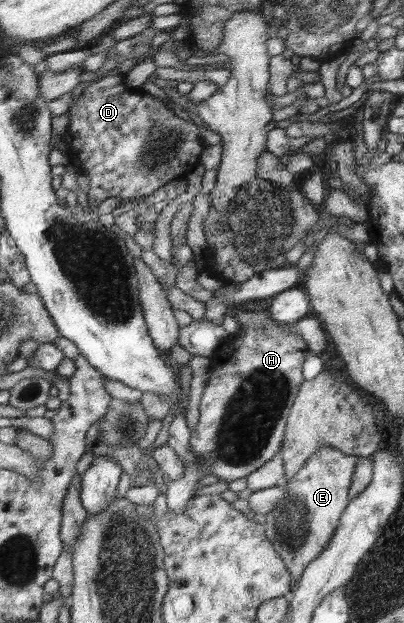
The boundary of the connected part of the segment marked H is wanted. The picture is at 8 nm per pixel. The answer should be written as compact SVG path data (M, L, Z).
M271 317L242 327L243 331L230 335L210 359L212 370L199 404L199 421L189 437L193 453L204 463L208 473L217 475L219 481L227 482L249 476L282 448L290 412L301 385L306 381L302 366L309 351L299 333L289 331L287 324L281 324Z

